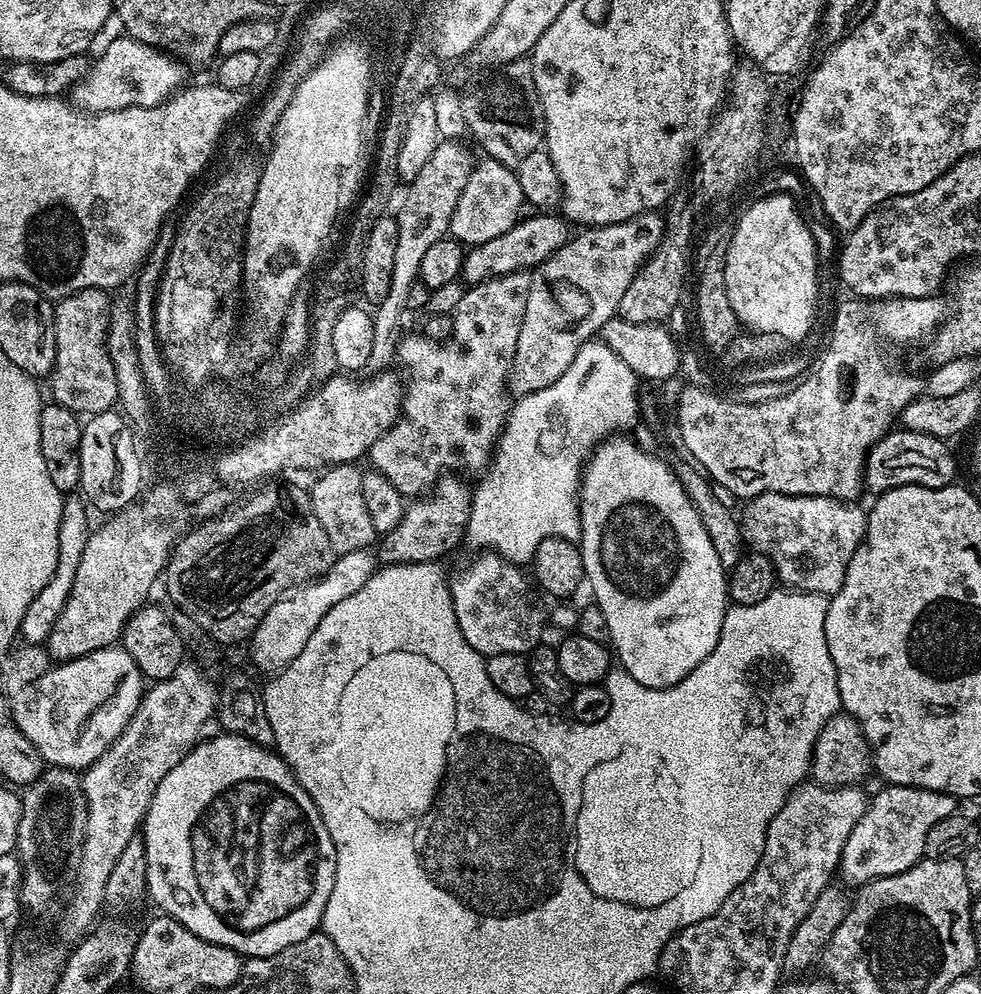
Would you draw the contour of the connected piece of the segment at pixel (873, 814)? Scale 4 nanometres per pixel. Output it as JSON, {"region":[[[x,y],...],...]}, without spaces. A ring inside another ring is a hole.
{"region":[[[901,784],[881,787],[869,799],[868,808],[862,814],[858,826],[854,826],[854,830],[842,850],[838,869],[839,879],[844,879],[845,885],[863,886],[871,881],[881,880],[884,876],[904,872],[907,868],[919,864],[924,856],[926,834],[930,834],[930,830],[942,818],[953,815],[957,811],[956,804],[958,804],[957,797],[947,796],[944,792],[930,792],[926,788],[907,788]]]}

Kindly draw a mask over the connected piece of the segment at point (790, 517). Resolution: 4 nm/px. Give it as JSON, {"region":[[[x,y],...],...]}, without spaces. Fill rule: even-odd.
{"region":[[[757,492],[755,496],[743,501],[744,509],[738,512],[738,521],[740,533],[743,536],[743,543],[747,545],[751,551],[762,554],[766,558],[770,558],[770,562],[776,571],[777,581],[785,589],[795,590],[797,592],[813,592],[819,596],[827,596],[829,598],[836,595],[836,591],[844,584],[844,575],[850,566],[850,558],[854,558],[854,554],[858,550],[858,546],[864,543],[864,533],[868,530],[868,517],[865,509],[856,502],[848,502],[836,500],[833,496],[787,496],[781,492]]]}

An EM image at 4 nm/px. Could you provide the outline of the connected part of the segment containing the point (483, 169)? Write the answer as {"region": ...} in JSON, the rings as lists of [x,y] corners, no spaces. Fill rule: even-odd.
{"region":[[[484,158],[481,161],[481,164],[477,163],[469,174],[469,181],[466,182],[465,189],[462,190],[461,197],[458,198],[457,206],[454,207],[449,222],[448,231],[451,239],[458,240],[465,246],[490,242],[490,238],[498,238],[498,234],[506,234],[506,230],[513,228],[521,219],[520,208],[525,207],[522,186],[518,186],[515,171],[509,165],[500,164],[491,158]]]}

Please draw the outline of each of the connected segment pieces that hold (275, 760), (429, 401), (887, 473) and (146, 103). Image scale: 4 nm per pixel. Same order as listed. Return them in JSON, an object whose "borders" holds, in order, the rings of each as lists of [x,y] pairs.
{"borders":[[[[219,735],[213,740],[201,739],[196,747],[191,748],[182,758],[182,762],[178,762],[178,766],[174,766],[174,770],[170,770],[170,774],[162,778],[158,790],[152,796],[142,825],[146,852],[146,896],[160,907],[157,909],[163,915],[172,916],[182,926],[186,926],[193,934],[201,936],[210,944],[233,948],[244,958],[273,956],[286,950],[286,946],[294,946],[294,942],[302,942],[302,938],[306,938],[321,927],[326,902],[334,890],[336,847],[310,794],[302,790],[302,786],[296,781],[296,775],[288,767],[283,756],[277,754],[271,747],[254,740],[247,740],[241,736]]],[[[523,271],[471,285],[451,314],[456,348],[448,348],[445,352],[399,353],[399,363],[408,367],[409,376],[408,385],[405,383],[402,388],[402,407],[393,427],[374,442],[370,458],[371,467],[382,473],[392,490],[401,497],[416,498],[427,493],[441,476],[456,467],[480,474],[492,463],[492,453],[510,411],[510,400],[506,395],[508,371],[518,346],[518,330],[522,330],[531,281],[531,275]]],[[[907,430],[889,431],[870,449],[864,466],[864,483],[872,494],[888,492],[898,486],[921,484],[927,488],[944,488],[956,477],[956,460],[945,441],[938,436]]],[[[125,34],[106,49],[106,54],[95,57],[84,78],[71,87],[70,104],[82,112],[153,108],[155,104],[163,104],[169,96],[185,87],[184,71],[185,65],[175,56],[169,56],[167,52],[161,52],[158,48],[146,46]]]]}

